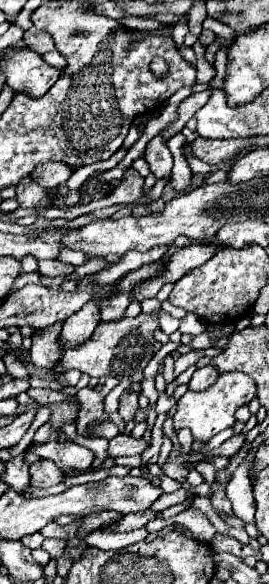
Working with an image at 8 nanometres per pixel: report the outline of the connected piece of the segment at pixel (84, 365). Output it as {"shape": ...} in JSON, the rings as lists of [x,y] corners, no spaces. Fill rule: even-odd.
{"shape":[[[140,313],[138,317],[124,317],[122,321],[100,323],[94,335],[84,345],[68,349],[62,355],[60,371],[78,369],[82,373],[88,373],[90,377],[106,375],[116,379],[128,379],[132,373],[142,371],[154,357],[154,331],[158,331],[158,317],[154,313]]]}

